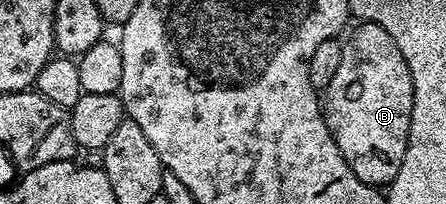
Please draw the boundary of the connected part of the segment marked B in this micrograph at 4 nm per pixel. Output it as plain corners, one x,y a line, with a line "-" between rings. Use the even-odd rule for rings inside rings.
370,21
358,24
358,26
358,29
349,38
344,38
341,54
339,55
339,67
335,70
335,75
331,75
331,83
323,90
323,112
331,139
335,139
339,151
343,151
343,159
347,159
351,171
355,171
355,175
359,175
359,179
363,179
363,183
378,187
388,187
395,179
395,175
399,175
403,155
407,155
407,139
413,122
411,119
411,107
413,106
411,71
407,67
407,59
403,59
403,51
399,51
399,43
395,43
395,39
391,39
391,35
387,35
387,31
383,27
379,27

